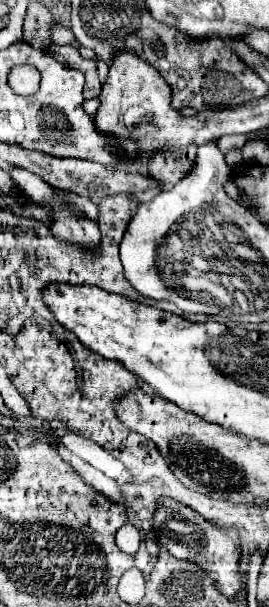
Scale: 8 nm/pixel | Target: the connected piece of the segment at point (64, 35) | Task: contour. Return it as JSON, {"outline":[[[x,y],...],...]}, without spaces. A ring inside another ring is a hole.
{"outline":[[[53,24],[53,26],[51,26],[51,42],[57,44],[57,46],[73,44],[73,42],[75,42],[75,34],[73,34],[69,28],[61,26],[61,24]]]}

